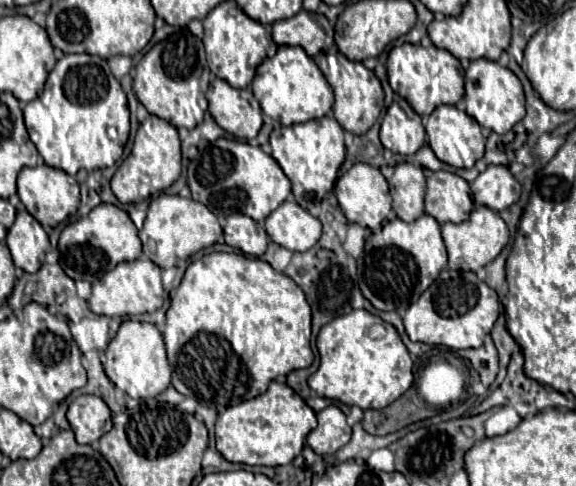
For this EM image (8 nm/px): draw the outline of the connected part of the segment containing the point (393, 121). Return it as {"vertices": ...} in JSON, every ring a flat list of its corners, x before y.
{"vertices":[[405,99,395,101,381,121,381,143,385,149,399,155,413,155,425,143,421,117]]}

